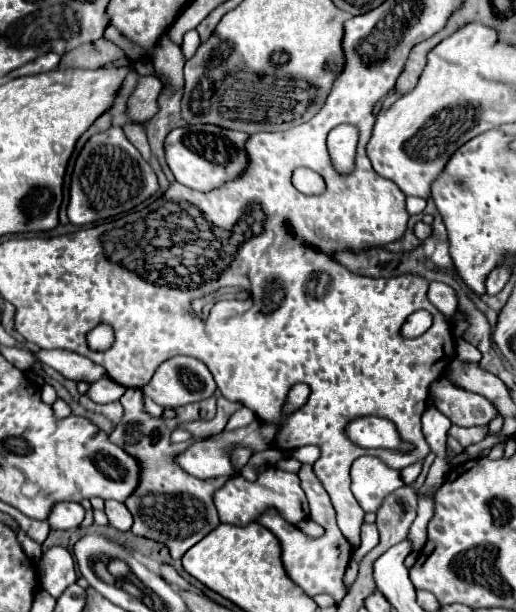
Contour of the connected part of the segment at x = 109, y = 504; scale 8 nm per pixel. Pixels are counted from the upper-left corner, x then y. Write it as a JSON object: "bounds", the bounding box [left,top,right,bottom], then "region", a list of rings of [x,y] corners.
{"bounds":[105,500,133,532],"region":[[[107,500],[105,502],[105,514],[109,518],[109,524],[113,528],[117,528],[117,530],[123,530],[125,532],[133,524],[133,516],[129,514],[127,506],[121,504],[121,502],[117,502],[117,500]]]}

